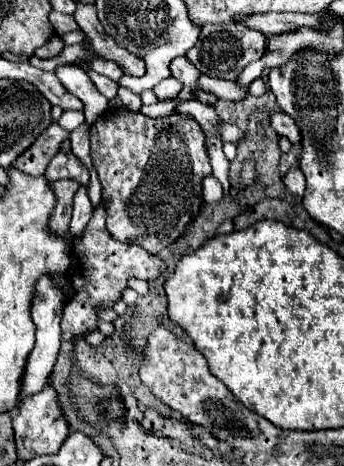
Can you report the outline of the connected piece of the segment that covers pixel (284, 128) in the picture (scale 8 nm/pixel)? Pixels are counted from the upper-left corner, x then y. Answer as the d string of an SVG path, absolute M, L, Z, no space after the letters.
M277 112L271 118L271 126L275 128L277 134L285 136L291 144L301 144L301 132L297 132L297 124L293 124L291 116L285 116L285 112Z

